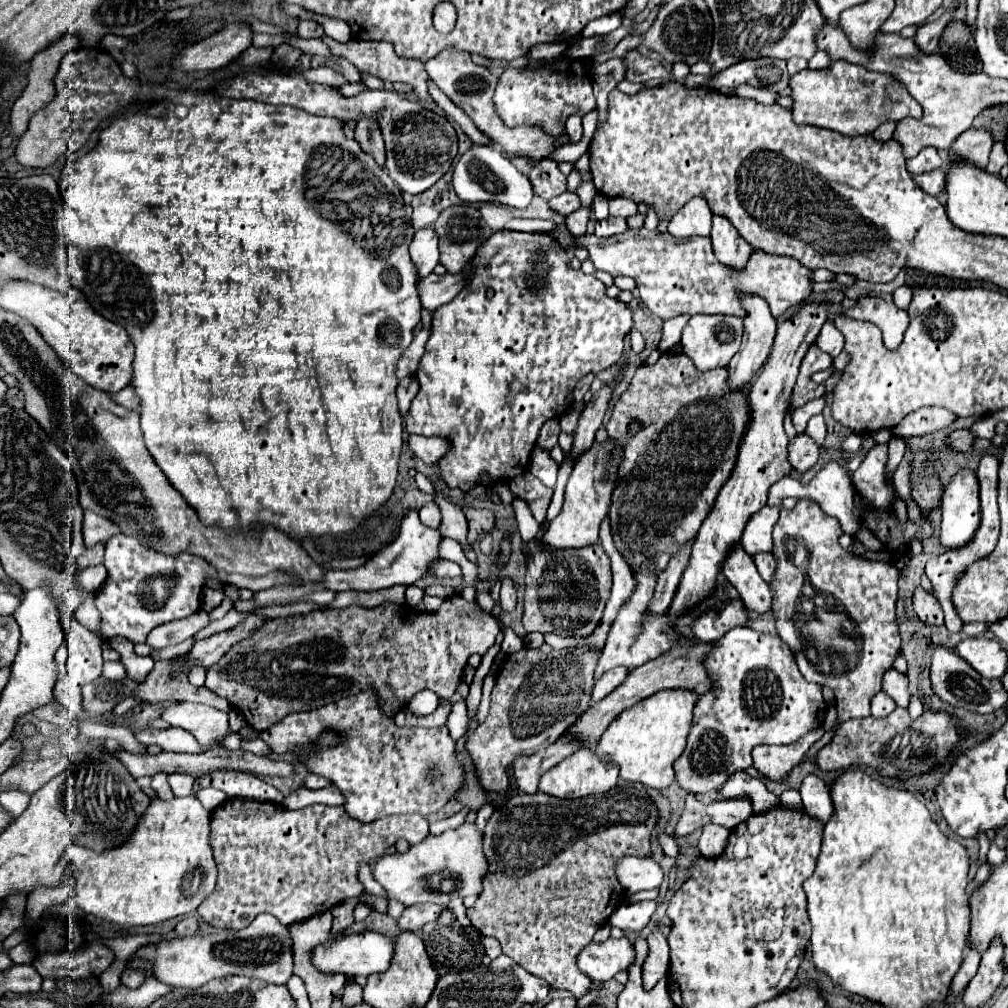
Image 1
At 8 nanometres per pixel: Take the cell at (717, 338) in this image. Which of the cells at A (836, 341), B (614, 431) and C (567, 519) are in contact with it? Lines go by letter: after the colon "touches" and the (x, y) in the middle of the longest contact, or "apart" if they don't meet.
A: apart
B: touches (698, 368)
C: apart

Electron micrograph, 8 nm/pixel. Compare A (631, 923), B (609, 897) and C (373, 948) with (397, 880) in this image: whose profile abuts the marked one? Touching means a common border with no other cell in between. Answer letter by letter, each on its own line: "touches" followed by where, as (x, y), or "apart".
A: apart
B: touches (489, 862)
C: apart

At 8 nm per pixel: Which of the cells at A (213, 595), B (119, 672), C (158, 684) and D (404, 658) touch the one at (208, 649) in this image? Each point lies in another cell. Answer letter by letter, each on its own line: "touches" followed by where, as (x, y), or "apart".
A: apart
B: apart
C: touches (184, 665)
D: touches (236, 642)

